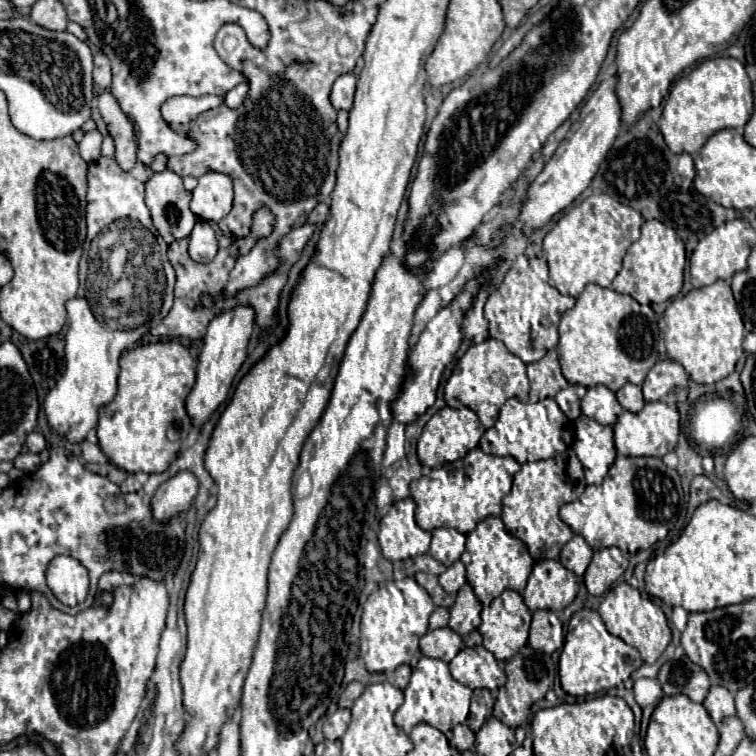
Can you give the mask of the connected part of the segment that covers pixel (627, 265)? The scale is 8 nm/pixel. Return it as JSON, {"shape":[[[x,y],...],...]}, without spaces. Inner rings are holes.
{"shape":[[[648,220],[642,224],[640,238],[628,248],[622,270],[612,282],[616,292],[628,294],[641,305],[658,304],[674,298],[682,290],[682,276],[686,266],[685,245],[678,234],[660,220]]]}

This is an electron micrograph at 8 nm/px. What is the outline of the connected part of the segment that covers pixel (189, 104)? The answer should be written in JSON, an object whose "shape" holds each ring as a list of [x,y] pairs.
{"shape":[[[176,96],[170,98],[168,102],[162,104],[162,118],[166,122],[190,122],[194,120],[198,114],[216,108],[222,104],[220,96],[200,96],[200,98],[192,98],[192,96]]]}

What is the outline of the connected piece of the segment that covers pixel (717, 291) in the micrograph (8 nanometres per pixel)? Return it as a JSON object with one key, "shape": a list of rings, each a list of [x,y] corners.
{"shape":[[[732,278],[718,280],[704,288],[694,288],[682,298],[674,298],[664,312],[668,360],[684,366],[688,376],[698,384],[714,384],[734,372],[742,356],[744,324],[738,304],[732,296]]]}

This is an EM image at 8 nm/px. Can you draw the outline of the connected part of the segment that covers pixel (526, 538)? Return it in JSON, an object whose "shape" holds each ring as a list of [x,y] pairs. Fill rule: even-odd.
{"shape":[[[570,450],[570,456],[564,454],[550,460],[526,462],[514,476],[510,494],[504,498],[502,520],[506,530],[528,546],[534,560],[558,558],[560,548],[574,536],[572,530],[560,520],[558,510],[562,504],[576,500],[584,492],[584,488],[586,488],[584,470],[574,450]]]}

